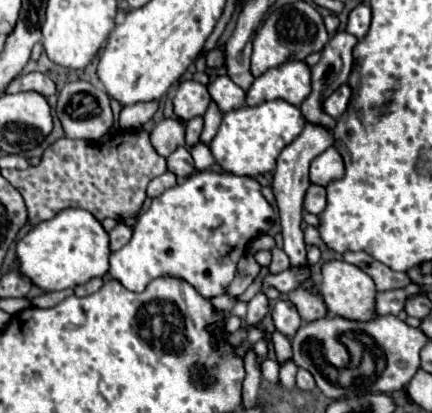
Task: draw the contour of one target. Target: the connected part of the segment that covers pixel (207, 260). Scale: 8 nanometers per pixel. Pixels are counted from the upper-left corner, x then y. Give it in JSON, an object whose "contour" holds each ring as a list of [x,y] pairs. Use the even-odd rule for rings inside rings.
{"contour":[[[214,170],[194,172],[186,182],[166,190],[158,198],[152,198],[150,208],[136,218],[130,242],[110,256],[108,272],[132,292],[144,290],[148,282],[160,274],[172,274],[176,278],[184,278],[204,298],[220,296],[232,282],[236,274],[236,262],[246,254],[246,246],[254,240],[254,236],[258,236],[258,232],[268,232],[270,222],[274,224],[274,208],[262,196],[258,180]]]}

